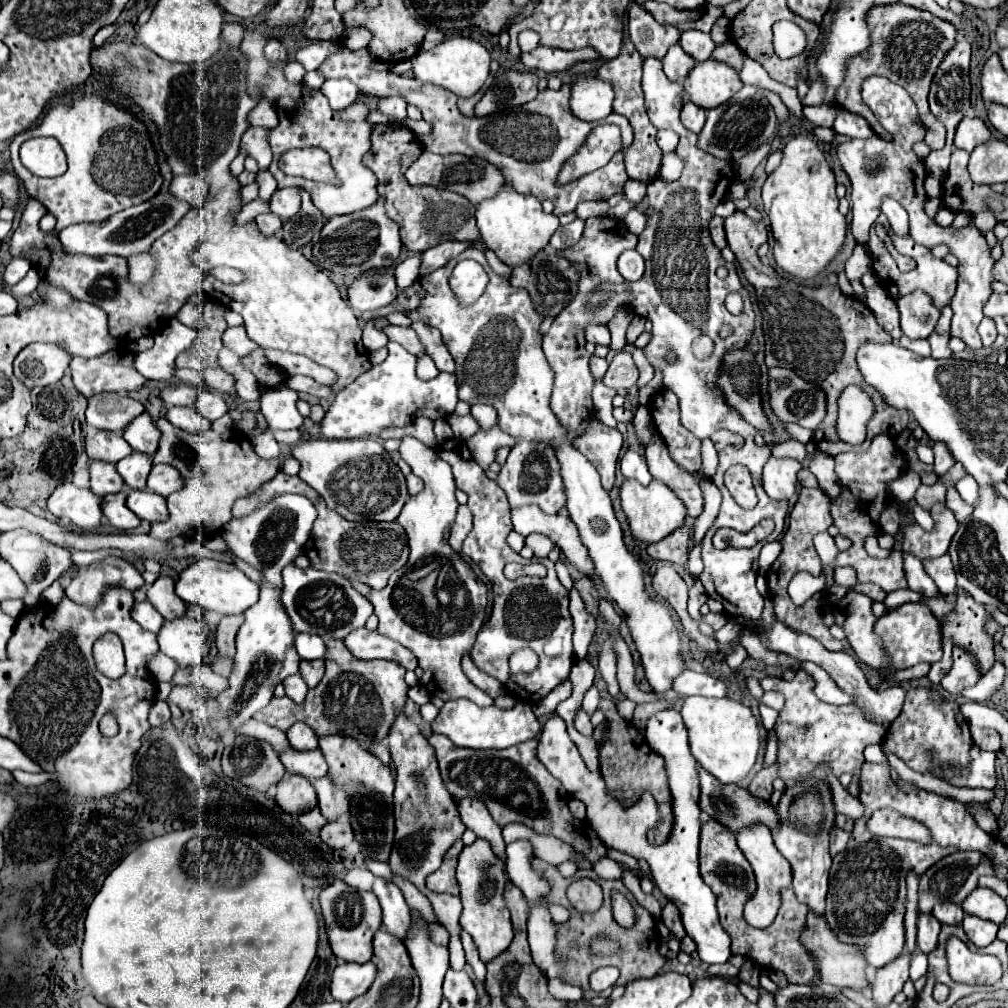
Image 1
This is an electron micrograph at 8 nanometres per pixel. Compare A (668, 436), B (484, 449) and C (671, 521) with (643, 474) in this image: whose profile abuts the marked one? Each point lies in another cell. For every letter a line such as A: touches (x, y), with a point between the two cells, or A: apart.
A: apart
B: apart
C: touches (639, 481)

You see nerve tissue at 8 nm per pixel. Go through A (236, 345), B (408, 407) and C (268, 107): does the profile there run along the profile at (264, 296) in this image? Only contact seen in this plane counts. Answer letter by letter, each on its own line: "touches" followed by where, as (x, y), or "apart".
A: touches (249, 337)
B: touches (354, 380)
C: touches (249, 114)

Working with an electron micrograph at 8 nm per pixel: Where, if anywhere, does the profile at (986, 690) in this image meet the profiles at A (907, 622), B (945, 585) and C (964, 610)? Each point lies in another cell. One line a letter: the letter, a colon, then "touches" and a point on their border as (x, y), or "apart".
A: apart
B: apart
C: touches (989, 669)

